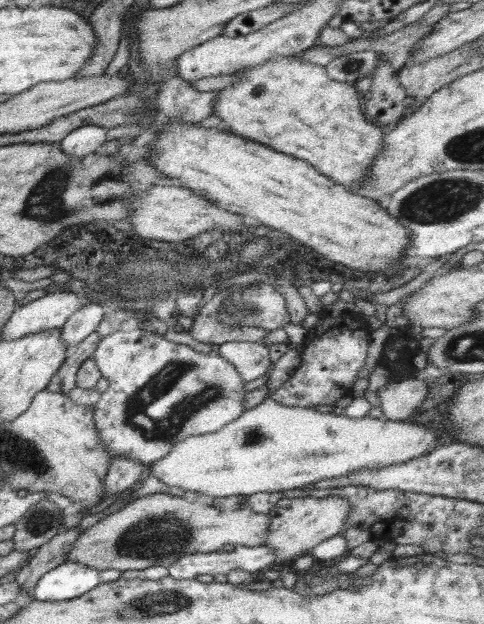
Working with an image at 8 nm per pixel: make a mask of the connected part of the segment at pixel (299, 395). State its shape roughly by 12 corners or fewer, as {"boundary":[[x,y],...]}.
{"boundary":[[325,309],[294,375],[270,395],[297,408],[351,395],[371,338]]}

